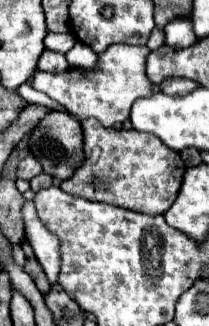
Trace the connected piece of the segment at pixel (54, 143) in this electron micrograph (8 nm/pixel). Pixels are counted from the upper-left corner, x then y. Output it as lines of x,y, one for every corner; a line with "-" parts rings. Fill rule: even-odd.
48,112
48,116
44,116
44,120
40,120
40,124
30,132
28,150
32,156
36,156
36,160
40,160
46,174
60,180
70,178
84,162
80,122
68,112

